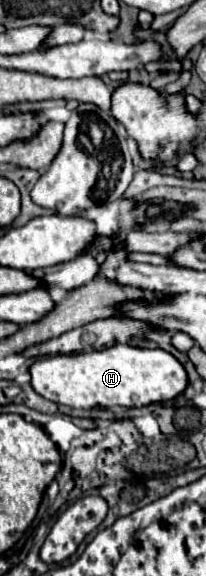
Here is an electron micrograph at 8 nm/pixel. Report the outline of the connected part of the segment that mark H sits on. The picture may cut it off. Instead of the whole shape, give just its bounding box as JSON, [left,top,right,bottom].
[31,345,187,407]

